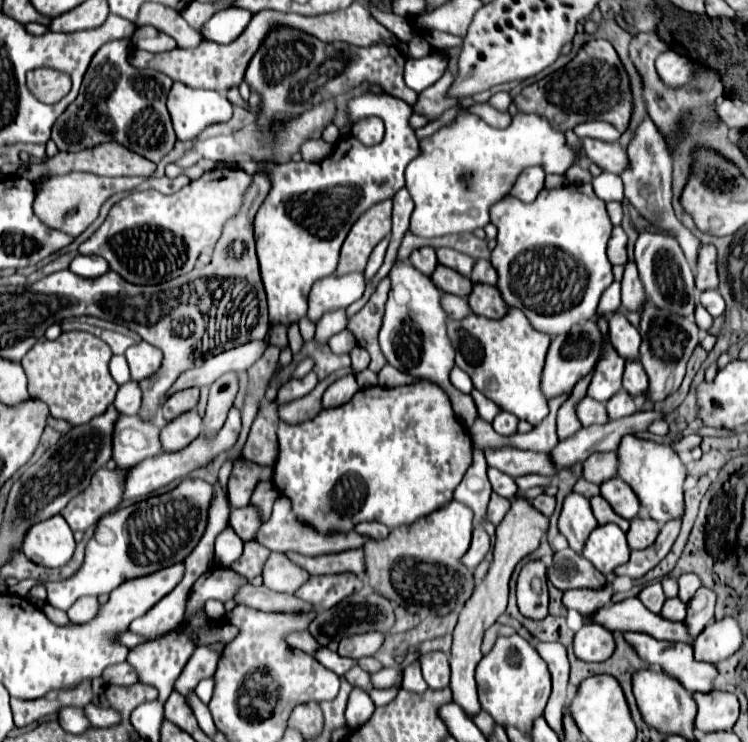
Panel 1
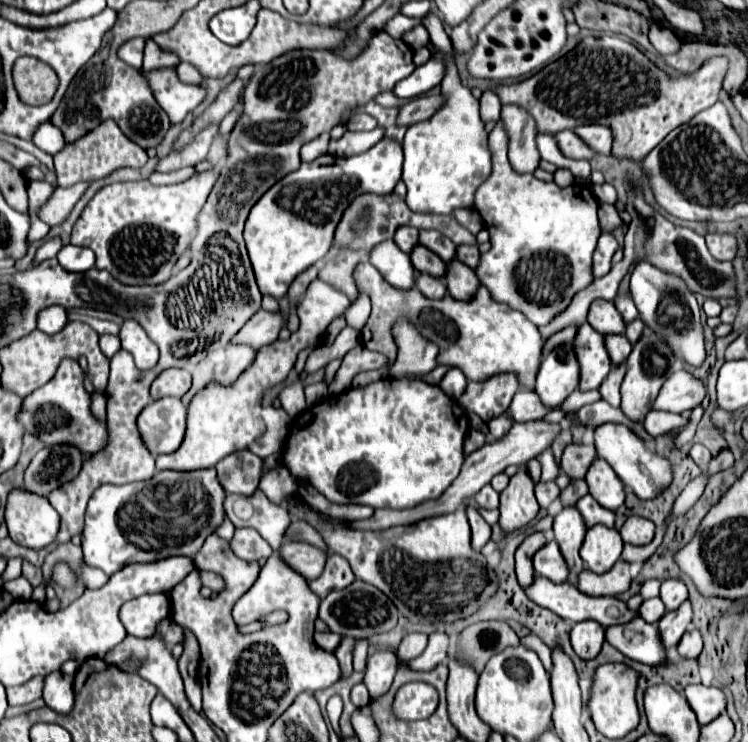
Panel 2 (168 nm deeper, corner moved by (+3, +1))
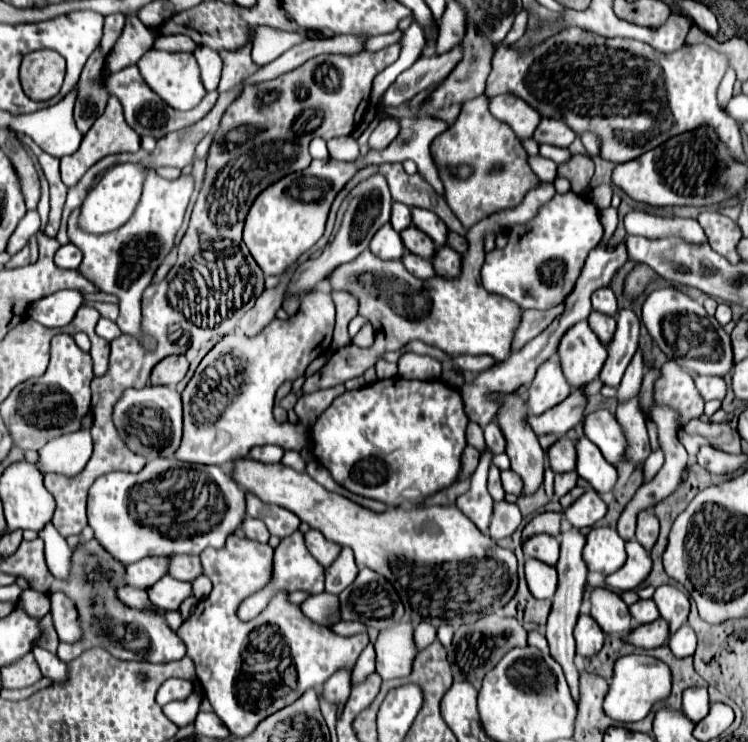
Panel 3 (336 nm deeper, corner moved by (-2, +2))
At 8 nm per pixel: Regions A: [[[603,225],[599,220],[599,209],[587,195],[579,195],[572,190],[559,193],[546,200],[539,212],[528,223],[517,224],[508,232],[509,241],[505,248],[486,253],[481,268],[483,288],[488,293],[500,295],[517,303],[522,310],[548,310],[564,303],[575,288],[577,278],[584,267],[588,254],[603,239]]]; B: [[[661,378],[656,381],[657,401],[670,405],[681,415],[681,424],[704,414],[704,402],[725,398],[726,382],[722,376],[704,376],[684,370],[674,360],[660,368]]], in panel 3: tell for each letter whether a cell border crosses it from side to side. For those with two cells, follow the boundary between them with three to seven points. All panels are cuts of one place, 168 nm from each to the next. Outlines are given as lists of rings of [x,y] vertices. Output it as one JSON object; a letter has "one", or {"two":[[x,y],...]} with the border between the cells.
{"A":"one","B":{"two":[[690,372],[694,387],[704,401]]}}

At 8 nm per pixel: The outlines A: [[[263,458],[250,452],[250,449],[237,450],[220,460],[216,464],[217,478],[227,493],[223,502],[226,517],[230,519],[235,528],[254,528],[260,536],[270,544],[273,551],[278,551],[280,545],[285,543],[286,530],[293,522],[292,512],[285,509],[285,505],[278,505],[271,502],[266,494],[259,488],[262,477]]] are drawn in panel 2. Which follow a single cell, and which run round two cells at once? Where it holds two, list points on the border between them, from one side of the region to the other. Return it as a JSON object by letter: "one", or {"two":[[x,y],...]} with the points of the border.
{"A":{"two":[[258,487],[249,495],[233,492],[227,493]]}}

